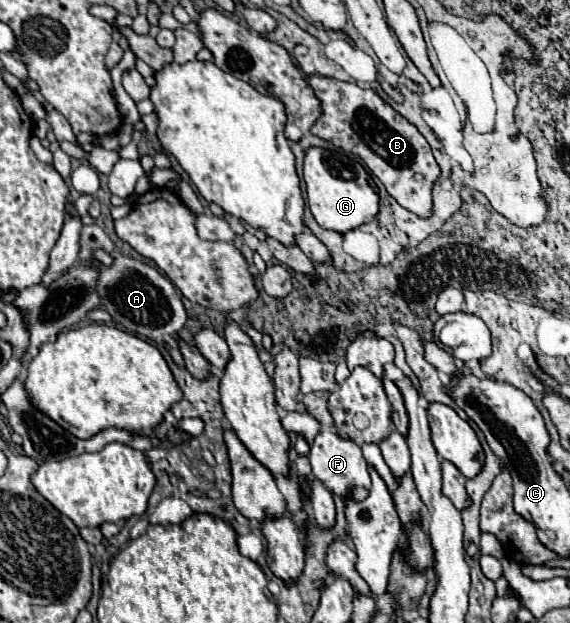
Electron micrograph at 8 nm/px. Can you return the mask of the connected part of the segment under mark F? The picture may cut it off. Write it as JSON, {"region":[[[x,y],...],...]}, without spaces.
{"region":[[[319,431],[315,441],[311,443],[311,451],[309,451],[309,461],[313,467],[313,475],[333,493],[345,497],[347,489],[353,485],[353,499],[365,499],[367,489],[371,485],[369,479],[369,471],[367,471],[367,461],[361,455],[361,447],[353,441],[347,441],[347,437],[337,435],[335,431]]]}

